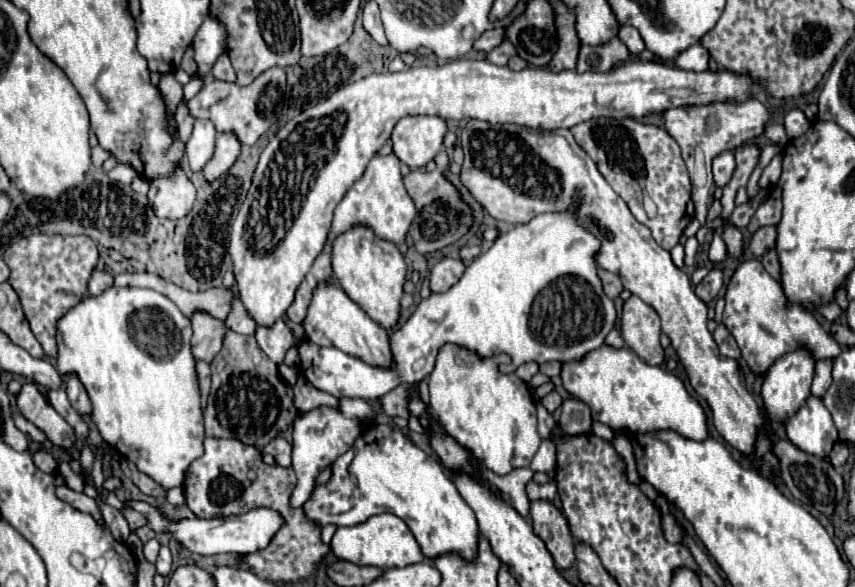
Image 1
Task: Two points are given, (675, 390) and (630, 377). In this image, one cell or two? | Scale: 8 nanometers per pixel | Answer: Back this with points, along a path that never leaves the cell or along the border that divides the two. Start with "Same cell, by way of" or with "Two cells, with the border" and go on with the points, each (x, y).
Same cell, by way of (652, 381)

